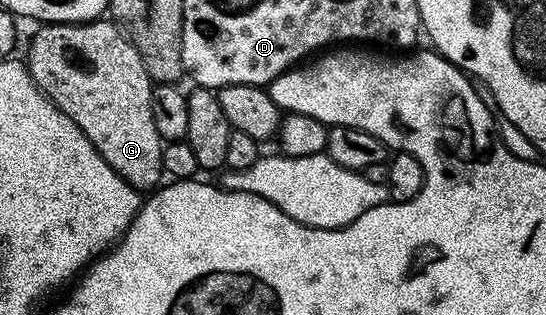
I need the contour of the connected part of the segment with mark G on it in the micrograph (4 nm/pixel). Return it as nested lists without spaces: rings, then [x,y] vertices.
[[[104,17],[93,19],[91,23],[50,23],[39,30],[28,47],[26,58],[28,72],[38,89],[59,111],[66,113],[82,133],[86,133],[94,149],[102,153],[106,165],[110,165],[116,175],[125,179],[137,192],[151,192],[164,175],[162,153],[165,140],[161,139],[158,128],[154,126],[154,112],[150,110],[154,84],[142,65],[138,49],[134,49],[128,36],[115,22]]]

